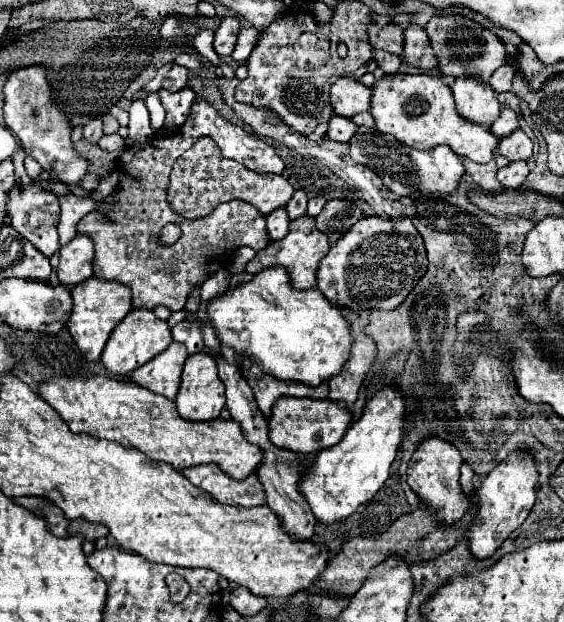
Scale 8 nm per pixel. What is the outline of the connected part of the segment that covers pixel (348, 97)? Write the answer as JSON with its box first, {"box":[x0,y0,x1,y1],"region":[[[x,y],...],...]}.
{"box":[330,79,372,117],"region":[[[338,79],[330,85],[330,105],[336,115],[352,117],[370,109],[372,89],[356,79]]]}

